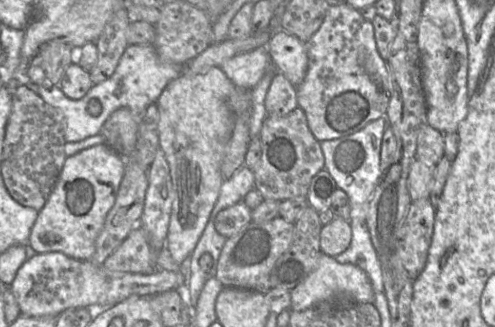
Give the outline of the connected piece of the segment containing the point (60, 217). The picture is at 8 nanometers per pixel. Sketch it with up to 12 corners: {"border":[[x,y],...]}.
{"border":[[67,157],[31,229],[37,253],[91,261],[126,159]]}

